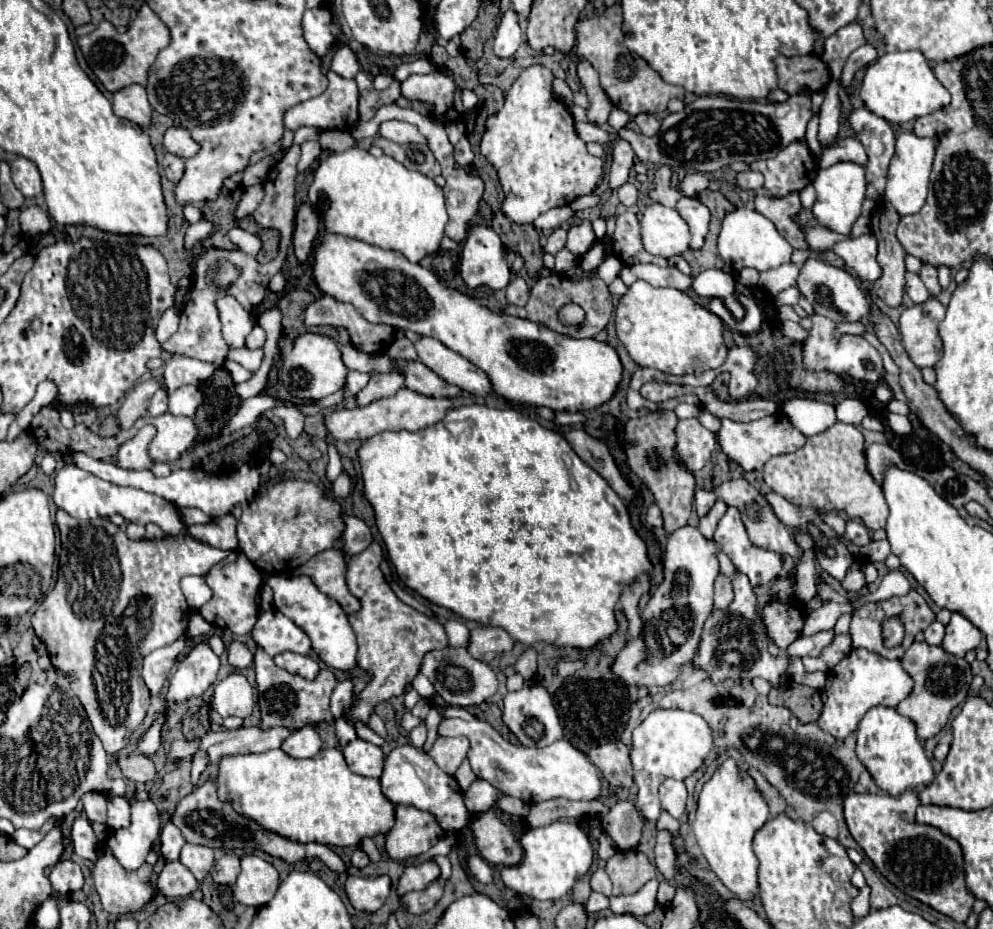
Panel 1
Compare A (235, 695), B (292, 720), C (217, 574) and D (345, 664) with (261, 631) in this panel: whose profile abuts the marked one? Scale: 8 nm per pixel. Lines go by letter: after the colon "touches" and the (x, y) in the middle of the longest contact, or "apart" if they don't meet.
A: apart
B: touches (265, 651)
C: touches (255, 622)
D: touches (296, 625)

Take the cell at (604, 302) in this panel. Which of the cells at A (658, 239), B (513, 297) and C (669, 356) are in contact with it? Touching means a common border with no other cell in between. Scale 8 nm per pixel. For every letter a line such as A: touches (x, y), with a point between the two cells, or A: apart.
A: apart
B: touches (520, 306)
C: touches (614, 310)

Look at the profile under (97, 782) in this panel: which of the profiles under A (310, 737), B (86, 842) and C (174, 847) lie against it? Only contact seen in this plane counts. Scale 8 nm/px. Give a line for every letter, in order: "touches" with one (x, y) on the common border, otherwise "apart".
A: apart
B: apart
C: apart

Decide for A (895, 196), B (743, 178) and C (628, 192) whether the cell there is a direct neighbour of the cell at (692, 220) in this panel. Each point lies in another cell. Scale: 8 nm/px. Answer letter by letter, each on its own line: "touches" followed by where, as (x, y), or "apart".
A: apart
B: apart
C: apart

